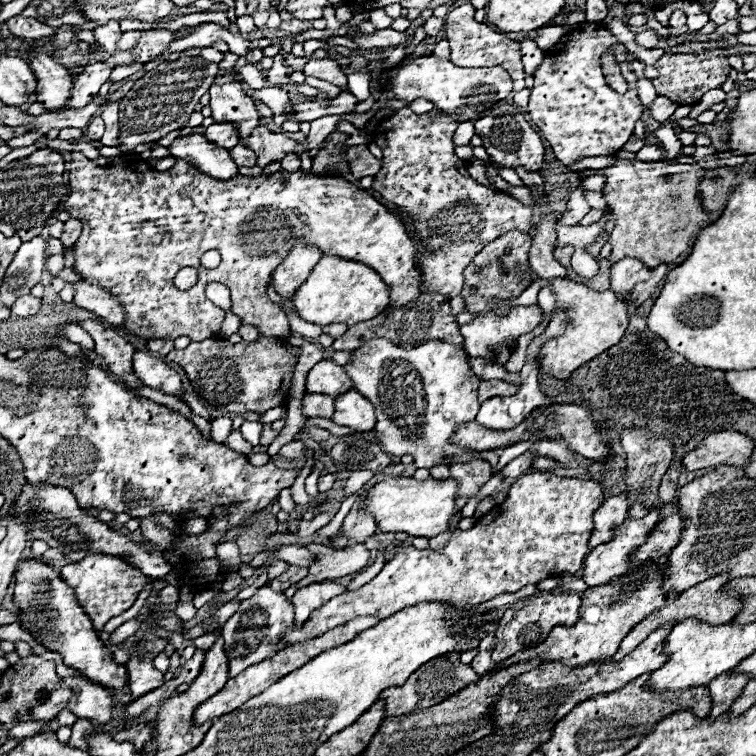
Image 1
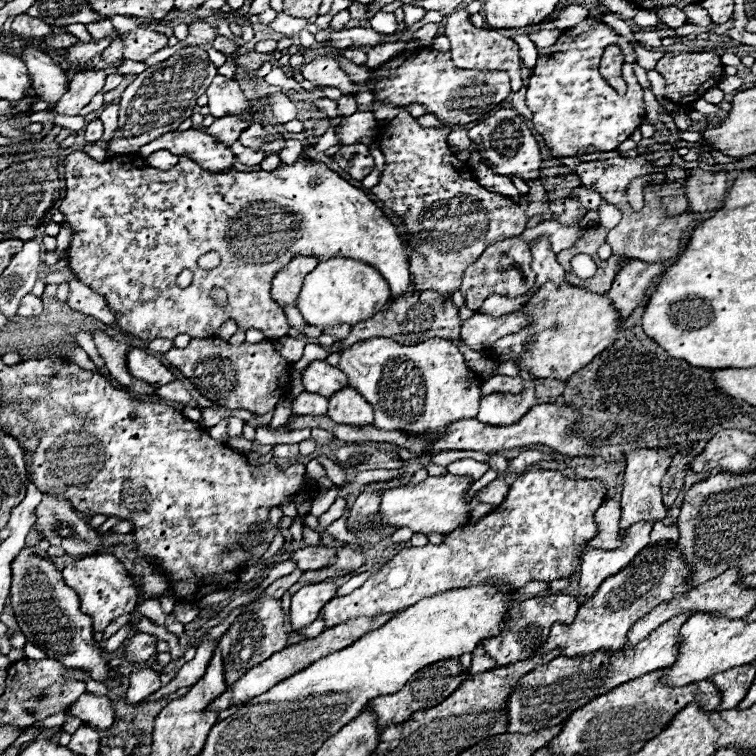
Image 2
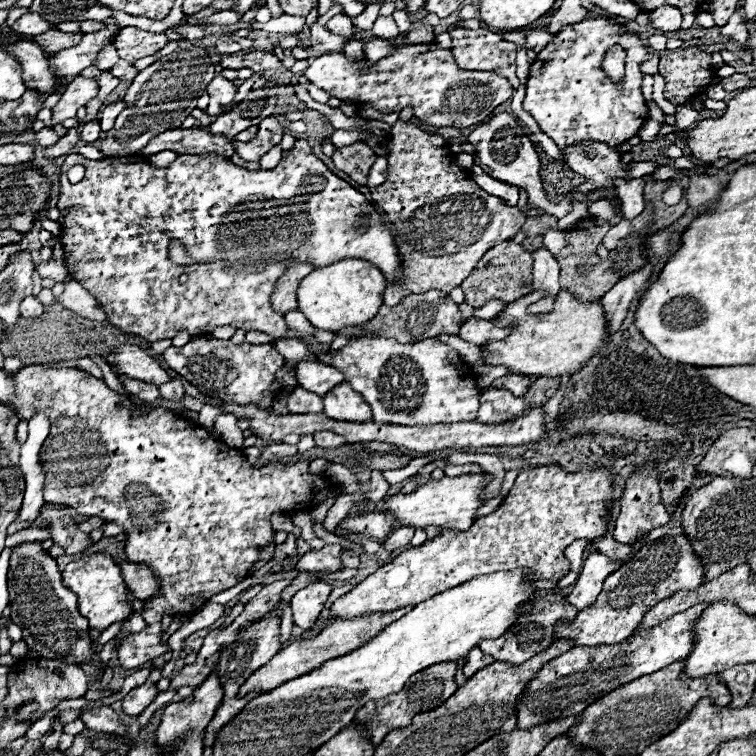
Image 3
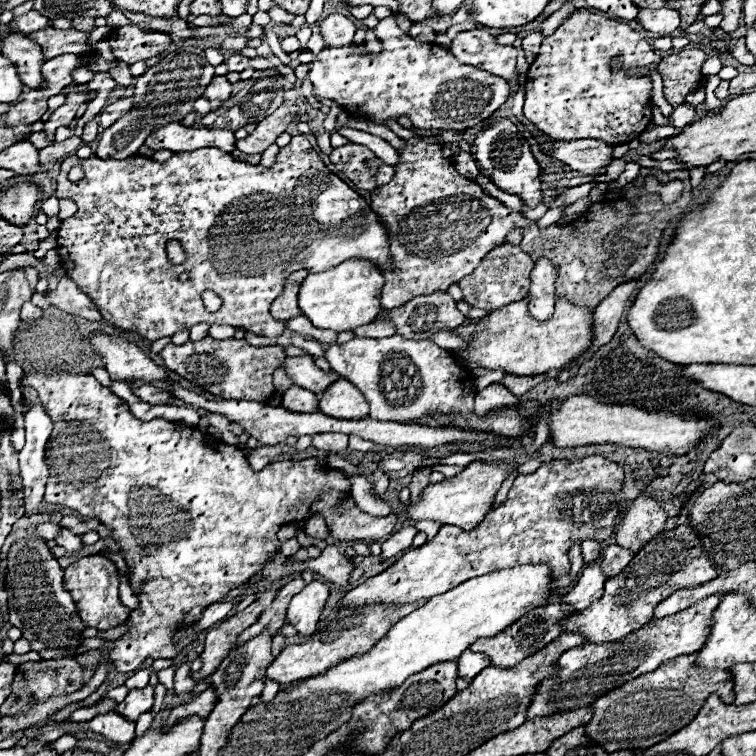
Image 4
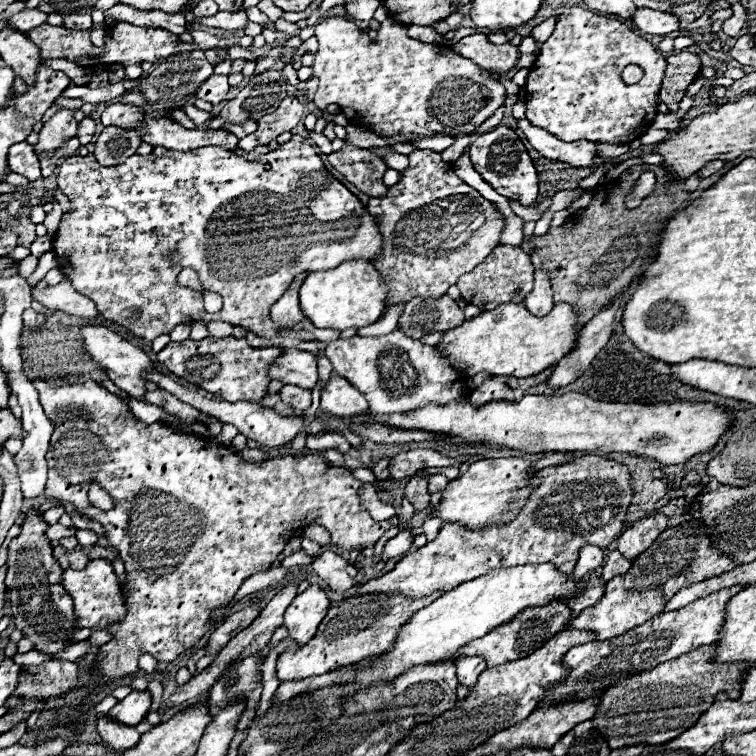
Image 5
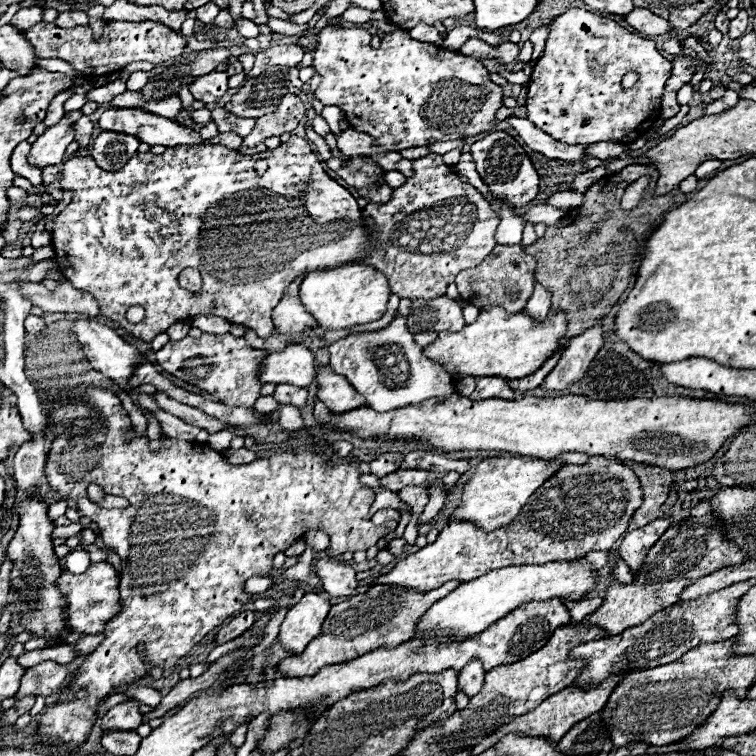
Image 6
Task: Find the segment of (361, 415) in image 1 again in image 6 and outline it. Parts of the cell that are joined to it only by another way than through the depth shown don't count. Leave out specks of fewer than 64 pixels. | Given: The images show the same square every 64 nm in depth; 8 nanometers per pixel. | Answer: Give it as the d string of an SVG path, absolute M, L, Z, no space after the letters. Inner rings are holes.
M330 366L316 368L316 386L316 396L328 406L330 412L348 412L366 404L362 394L358 394L346 378L338 378Z

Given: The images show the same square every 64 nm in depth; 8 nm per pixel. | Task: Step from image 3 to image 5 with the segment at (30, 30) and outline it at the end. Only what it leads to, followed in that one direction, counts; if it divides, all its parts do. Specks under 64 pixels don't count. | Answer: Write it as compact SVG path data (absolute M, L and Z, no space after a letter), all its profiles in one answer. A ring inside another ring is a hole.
M30 8L30 10L22 10L18 14L14 14L8 20L8 26L18 30L18 32L28 32L40 24L46 22L46 14L42 14L38 8Z

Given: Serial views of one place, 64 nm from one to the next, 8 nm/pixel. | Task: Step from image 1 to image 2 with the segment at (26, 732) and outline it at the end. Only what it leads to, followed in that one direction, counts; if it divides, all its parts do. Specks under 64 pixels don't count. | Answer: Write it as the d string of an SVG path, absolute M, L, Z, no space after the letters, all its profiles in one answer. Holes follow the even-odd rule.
M62 711L62 712L60 712L56 715L50 716L50 717L42 720L41 722L38 721L38 722L34 723L32 726L30 726L28 728L21 729L21 733L24 733L25 731L27 731L31 727L41 728L41 729L48 729L48 728L52 728L52 727L55 727L55 726L61 726L66 721L68 716L70 716L70 713L68 711L65 711L65 712Z

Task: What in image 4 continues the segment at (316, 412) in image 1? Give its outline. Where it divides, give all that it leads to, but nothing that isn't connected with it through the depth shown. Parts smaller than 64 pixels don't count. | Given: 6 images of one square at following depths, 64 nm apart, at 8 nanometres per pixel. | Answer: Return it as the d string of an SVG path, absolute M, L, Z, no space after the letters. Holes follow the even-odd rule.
M290 386L282 396L282 406L286 410L308 414L318 410L318 400L316 394L310 394L310 390L302 390L300 386Z

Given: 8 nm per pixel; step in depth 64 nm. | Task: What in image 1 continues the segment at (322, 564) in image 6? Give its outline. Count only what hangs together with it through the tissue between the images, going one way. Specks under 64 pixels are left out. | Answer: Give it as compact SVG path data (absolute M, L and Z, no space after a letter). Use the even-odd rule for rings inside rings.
M280 546L274 550L274 556L278 560L284 560L292 566L312 566L314 564L314 554L310 550L306 550L304 546ZM308 554L308 556L306 556Z

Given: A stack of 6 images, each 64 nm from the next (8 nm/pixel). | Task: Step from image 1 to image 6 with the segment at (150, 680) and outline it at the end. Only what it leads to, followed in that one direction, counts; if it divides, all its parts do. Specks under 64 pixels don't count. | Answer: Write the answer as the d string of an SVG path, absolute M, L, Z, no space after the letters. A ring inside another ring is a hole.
M128 700L124 704L114 706L104 718L102 718L102 734L106 730L136 730L142 724L142 714L138 712L140 704L136 700Z

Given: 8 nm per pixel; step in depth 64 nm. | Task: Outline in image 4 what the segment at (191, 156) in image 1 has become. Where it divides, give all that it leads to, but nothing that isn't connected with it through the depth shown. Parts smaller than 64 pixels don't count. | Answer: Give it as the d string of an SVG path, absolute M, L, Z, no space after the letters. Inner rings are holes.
M182 124L158 126L145 145L153 151L162 149L172 152L192 152L198 148L214 146L224 152L234 150L234 134L230 130L210 130L210 128L186 128Z

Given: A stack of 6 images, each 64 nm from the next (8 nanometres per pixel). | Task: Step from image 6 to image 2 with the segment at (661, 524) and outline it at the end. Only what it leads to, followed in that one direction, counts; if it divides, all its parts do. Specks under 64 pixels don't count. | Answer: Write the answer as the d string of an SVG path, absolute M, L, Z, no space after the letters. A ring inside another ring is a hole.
M626 444L626 474L624 474L624 490L622 490L622 518L620 518L620 532L618 536L626 536L626 530L634 522L660 522L668 516L666 506L660 498L660 480L670 466L670 456L666 450L638 450Z

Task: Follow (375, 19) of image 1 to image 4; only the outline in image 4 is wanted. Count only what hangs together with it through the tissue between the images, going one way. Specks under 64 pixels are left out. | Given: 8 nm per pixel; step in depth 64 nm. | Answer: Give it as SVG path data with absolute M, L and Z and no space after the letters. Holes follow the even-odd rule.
M330 14L320 20L318 26L326 48L310 64L308 78L318 98L324 96L346 104L342 108L358 108L358 112L348 112L352 118L366 118L388 126L390 120L408 116L412 128L418 130L464 132L490 118L510 94L510 86L504 78L458 62L448 48L416 42L400 30L394 16L380 20L374 28L376 38L382 42L380 54L370 54L364 44L352 46L356 24L342 14Z

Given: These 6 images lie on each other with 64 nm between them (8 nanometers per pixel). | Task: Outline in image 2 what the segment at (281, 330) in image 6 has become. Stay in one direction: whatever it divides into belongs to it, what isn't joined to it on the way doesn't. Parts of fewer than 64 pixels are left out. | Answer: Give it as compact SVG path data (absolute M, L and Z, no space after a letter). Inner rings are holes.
M296 256L288 266L284 266L272 280L272 300L280 306L294 306L300 294L300 286L306 274L310 274L318 266L316 258Z

